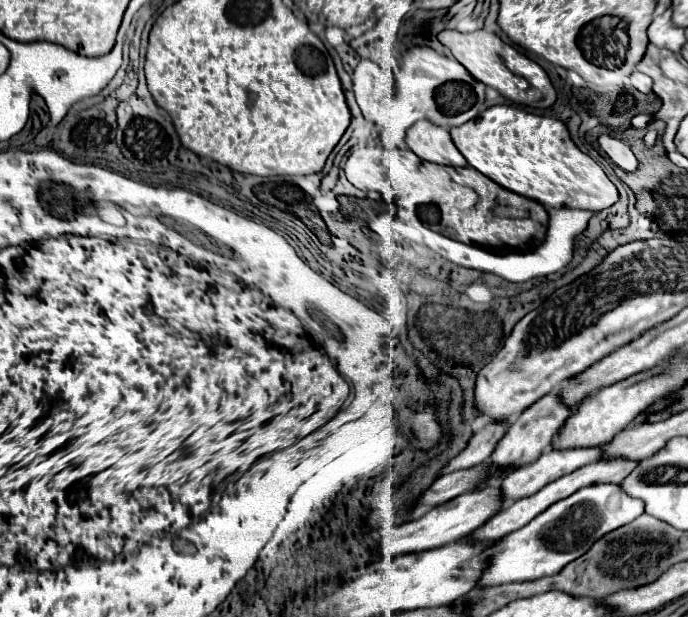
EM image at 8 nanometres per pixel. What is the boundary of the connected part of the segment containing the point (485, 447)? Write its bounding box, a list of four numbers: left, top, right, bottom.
[440,422,508,474]

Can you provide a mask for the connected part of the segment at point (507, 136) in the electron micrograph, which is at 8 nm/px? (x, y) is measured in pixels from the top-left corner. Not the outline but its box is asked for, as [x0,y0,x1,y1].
[450,105,618,212]

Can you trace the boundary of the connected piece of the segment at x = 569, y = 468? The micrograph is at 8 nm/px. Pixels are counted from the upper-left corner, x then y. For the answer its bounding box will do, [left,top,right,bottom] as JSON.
[502,448,602,500]

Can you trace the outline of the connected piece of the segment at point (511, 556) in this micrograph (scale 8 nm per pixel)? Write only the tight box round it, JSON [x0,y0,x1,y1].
[478,484,644,586]

